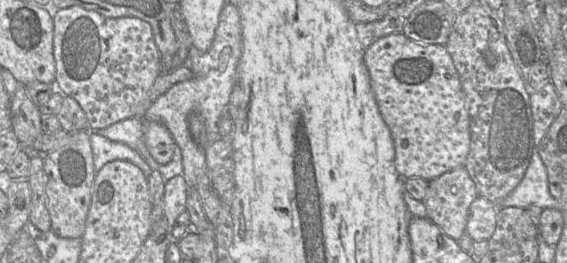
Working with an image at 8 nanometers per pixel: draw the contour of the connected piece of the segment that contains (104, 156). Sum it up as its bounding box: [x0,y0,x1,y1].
[90,132,153,177]

